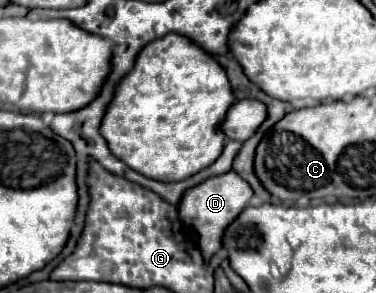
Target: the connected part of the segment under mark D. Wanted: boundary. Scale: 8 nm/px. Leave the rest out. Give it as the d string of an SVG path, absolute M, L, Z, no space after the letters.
M228 171L224 175L206 179L204 183L196 185L194 189L188 189L188 193L182 197L180 207L178 207L180 219L182 219L182 223L196 229L198 245L202 249L202 255L206 263L222 247L224 229L228 229L230 221L234 221L242 213L242 209L248 205L252 195L254 195L254 191L252 191L250 183L246 179L242 179L240 173Z

